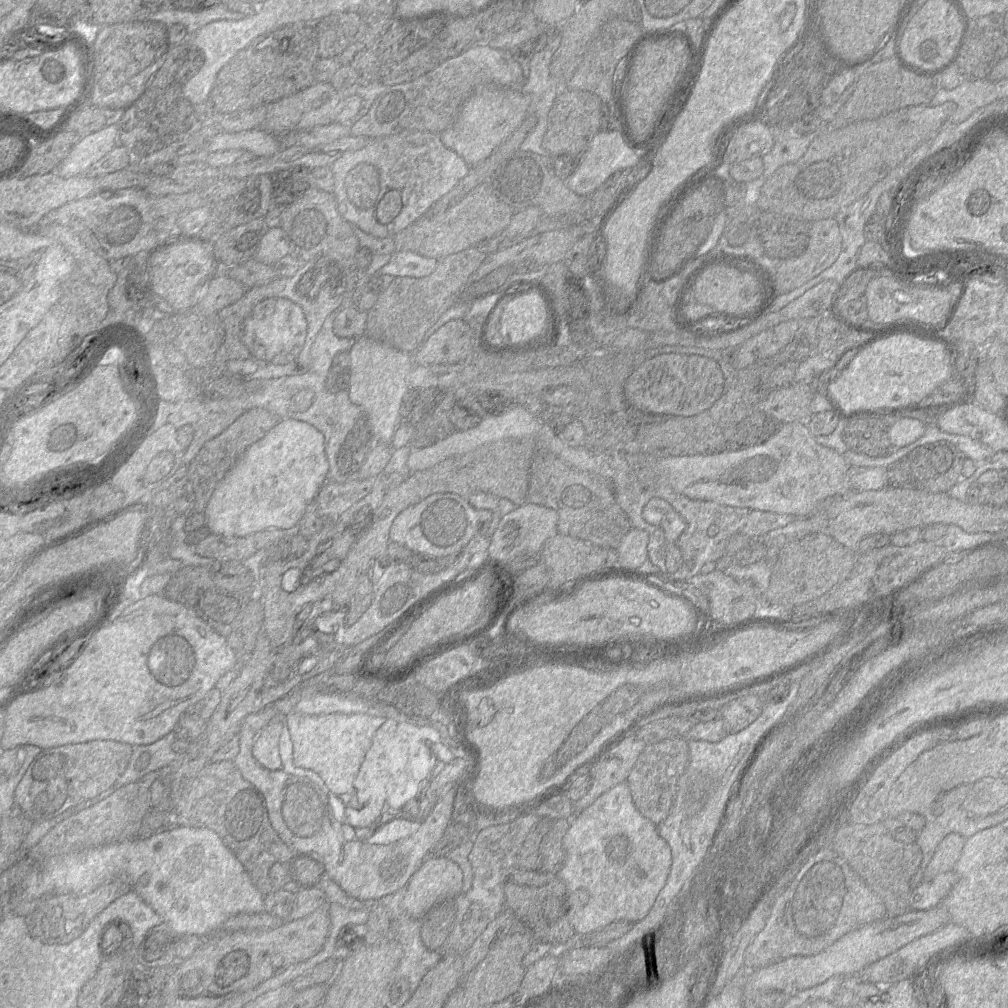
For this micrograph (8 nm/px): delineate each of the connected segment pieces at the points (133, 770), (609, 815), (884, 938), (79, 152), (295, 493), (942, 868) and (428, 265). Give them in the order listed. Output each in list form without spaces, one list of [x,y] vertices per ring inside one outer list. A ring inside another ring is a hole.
[[[173,730],[152,744],[133,746],[130,761],[115,782],[115,788],[138,782],[144,775],[177,762],[180,755],[172,750],[175,739]]]
[[[622,782],[598,797],[595,802],[580,813],[576,813],[570,821],[570,827],[563,838],[565,862],[557,876],[565,884],[569,897],[569,921],[578,936],[585,936],[616,921],[636,923],[649,913],[658,894],[664,887],[671,867],[671,849],[667,842],[659,835],[657,826],[644,817],[635,807],[630,789],[626,782]]]
[[[943,906],[929,910],[911,910],[895,917],[866,924],[855,929],[823,951],[811,956],[793,956],[750,972],[743,988],[744,999],[752,1000],[759,991],[776,990],[795,993],[812,988],[833,976],[857,975],[870,964],[894,953],[908,943],[932,933],[950,923],[950,915]]]
[[[106,125],[99,131],[81,136],[64,160],[51,173],[63,178],[87,174],[89,168],[118,143],[118,125]]]
[[[285,418],[252,444],[215,487],[204,510],[211,533],[249,536],[265,529],[294,529],[328,480],[324,435],[309,423]]]
[[[958,833],[948,834],[938,845],[923,874],[923,881],[931,881],[937,875],[954,870],[966,838]]]
[[[396,251],[379,274],[393,277],[423,278],[433,273],[438,260],[411,251]]]

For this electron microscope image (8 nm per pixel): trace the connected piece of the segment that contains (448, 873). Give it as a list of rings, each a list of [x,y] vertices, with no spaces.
[[[428,856],[407,884],[402,908],[409,916],[422,919],[437,903],[462,893],[463,873],[447,856]]]

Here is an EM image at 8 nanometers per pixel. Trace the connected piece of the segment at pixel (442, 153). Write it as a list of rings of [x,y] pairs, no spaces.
[[[403,131],[370,139],[368,145],[346,152],[330,167],[339,213],[353,227],[377,238],[393,238],[425,216],[470,170],[462,157],[443,145],[439,134]]]

